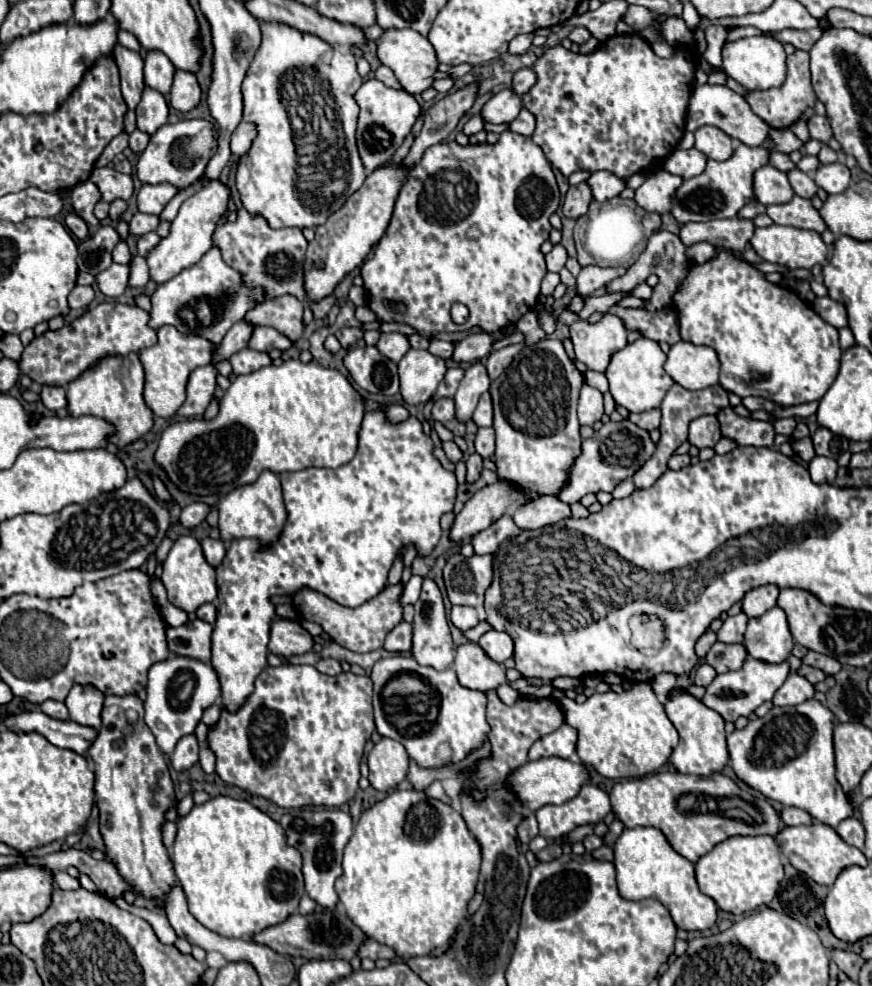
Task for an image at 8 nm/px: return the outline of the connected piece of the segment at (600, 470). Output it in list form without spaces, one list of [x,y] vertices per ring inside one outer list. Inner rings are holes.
[[[628,419],[618,423],[610,421],[602,425],[590,439],[582,439],[582,453],[578,455],[578,459],[574,459],[566,487],[562,487],[562,491],[556,497],[570,505],[580,501],[586,493],[598,493],[598,491],[610,493],[622,479],[632,477],[646,463],[646,459],[652,457],[654,449],[656,445],[652,443],[650,435],[638,425],[630,423]]]

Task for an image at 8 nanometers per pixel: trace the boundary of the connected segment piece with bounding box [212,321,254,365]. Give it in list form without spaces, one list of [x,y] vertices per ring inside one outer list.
[[[238,321],[234,327],[230,327],[230,331],[224,335],[222,343],[218,343],[216,347],[216,357],[212,357],[212,365],[230,359],[230,355],[242,351],[248,345],[248,339],[252,335],[252,325],[246,321]]]

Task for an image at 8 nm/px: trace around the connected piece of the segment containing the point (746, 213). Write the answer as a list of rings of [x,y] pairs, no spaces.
[[[754,199],[746,207],[742,207],[742,211],[738,211],[738,217],[742,217],[742,219],[754,219],[756,215],[762,215],[764,211],[766,211],[766,207]]]

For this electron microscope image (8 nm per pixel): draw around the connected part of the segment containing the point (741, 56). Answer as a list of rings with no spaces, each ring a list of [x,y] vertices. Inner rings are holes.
[[[768,35],[726,41],[722,47],[722,69],[726,75],[736,79],[746,89],[780,87],[786,79],[786,53],[784,53],[782,43]]]

